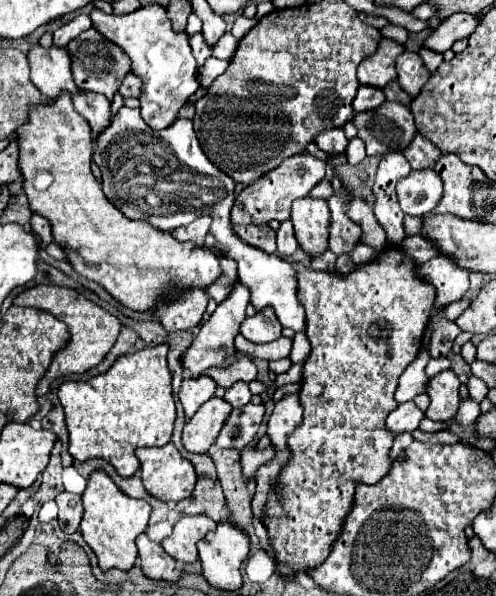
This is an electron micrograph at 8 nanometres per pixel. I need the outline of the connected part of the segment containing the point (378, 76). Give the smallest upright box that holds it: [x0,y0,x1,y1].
[358,38,404,88]

